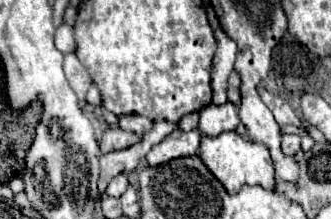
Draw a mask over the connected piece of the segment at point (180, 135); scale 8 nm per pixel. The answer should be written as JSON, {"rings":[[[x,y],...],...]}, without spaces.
{"rings":[[[173,131],[169,137],[165,137],[161,143],[157,143],[149,153],[147,153],[147,163],[149,165],[161,165],[177,157],[191,157],[197,155],[201,143],[201,131]]]}

